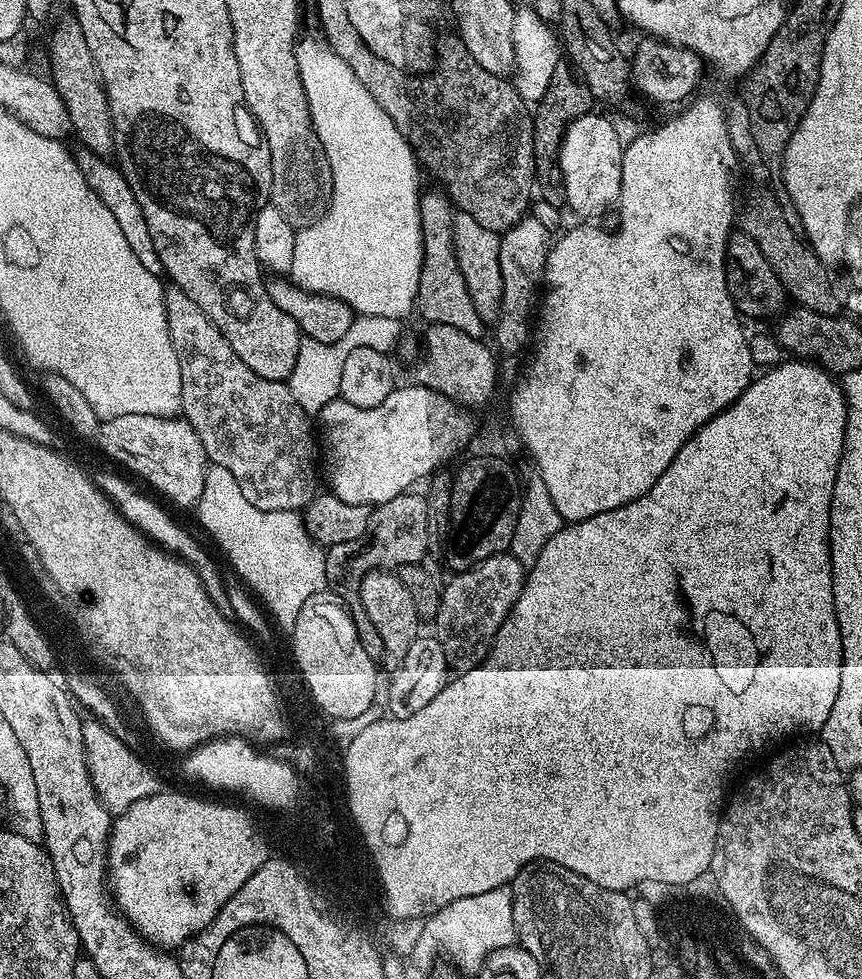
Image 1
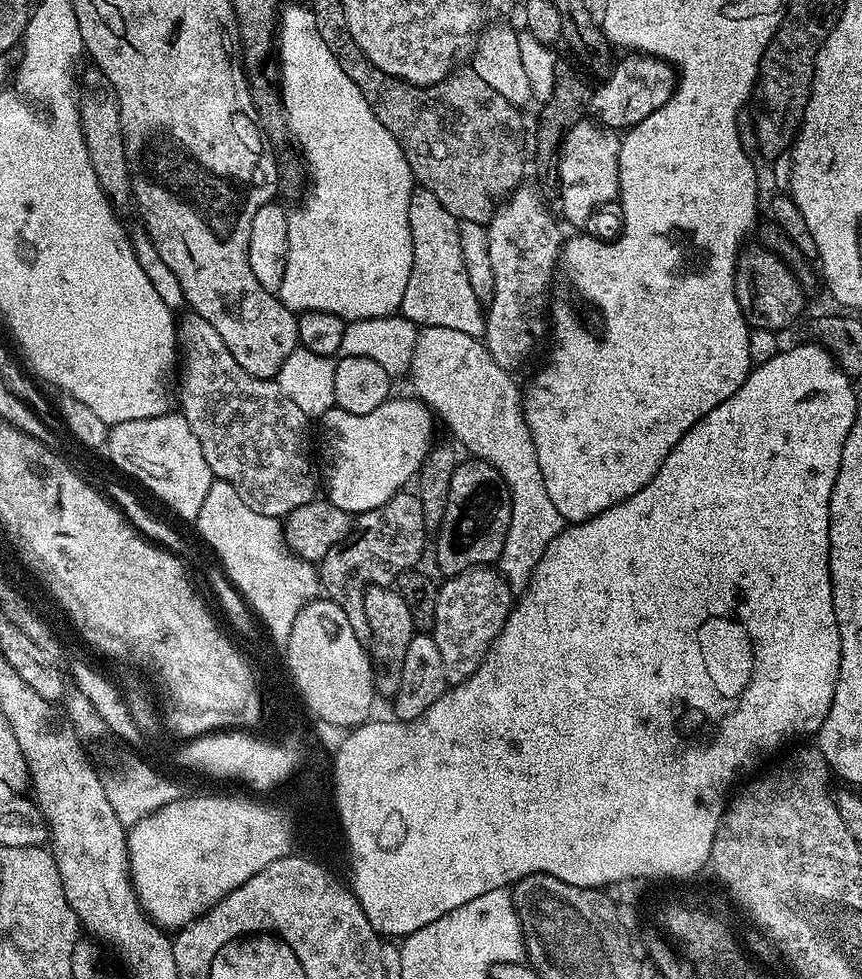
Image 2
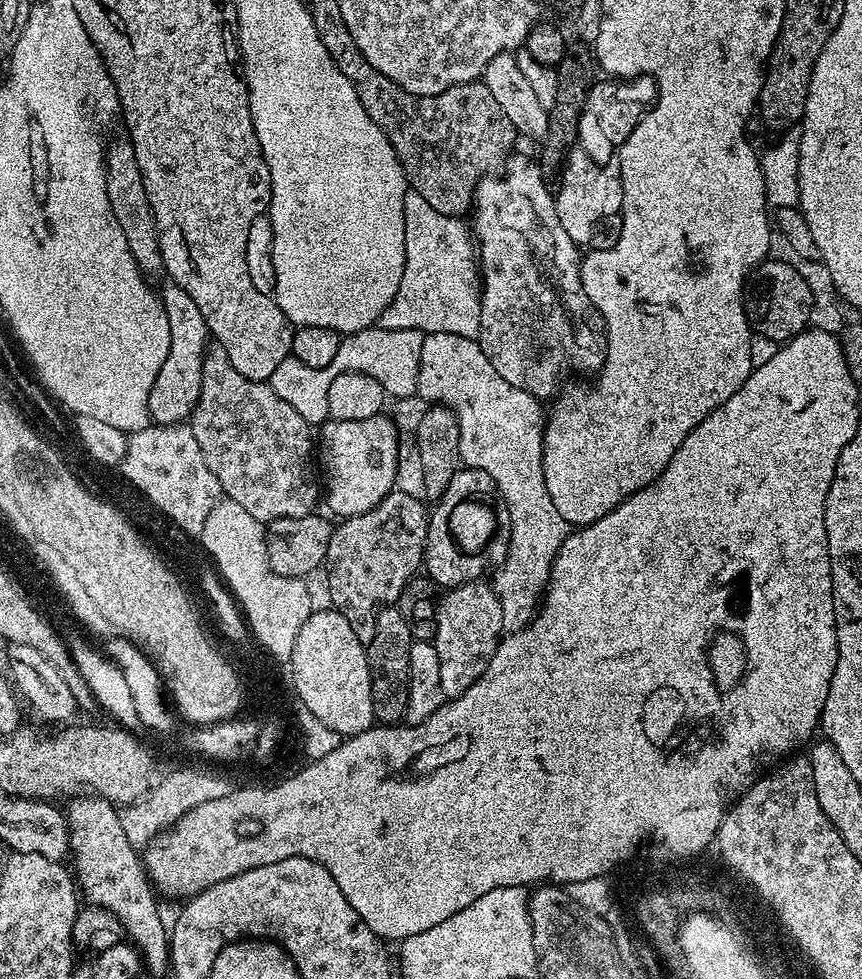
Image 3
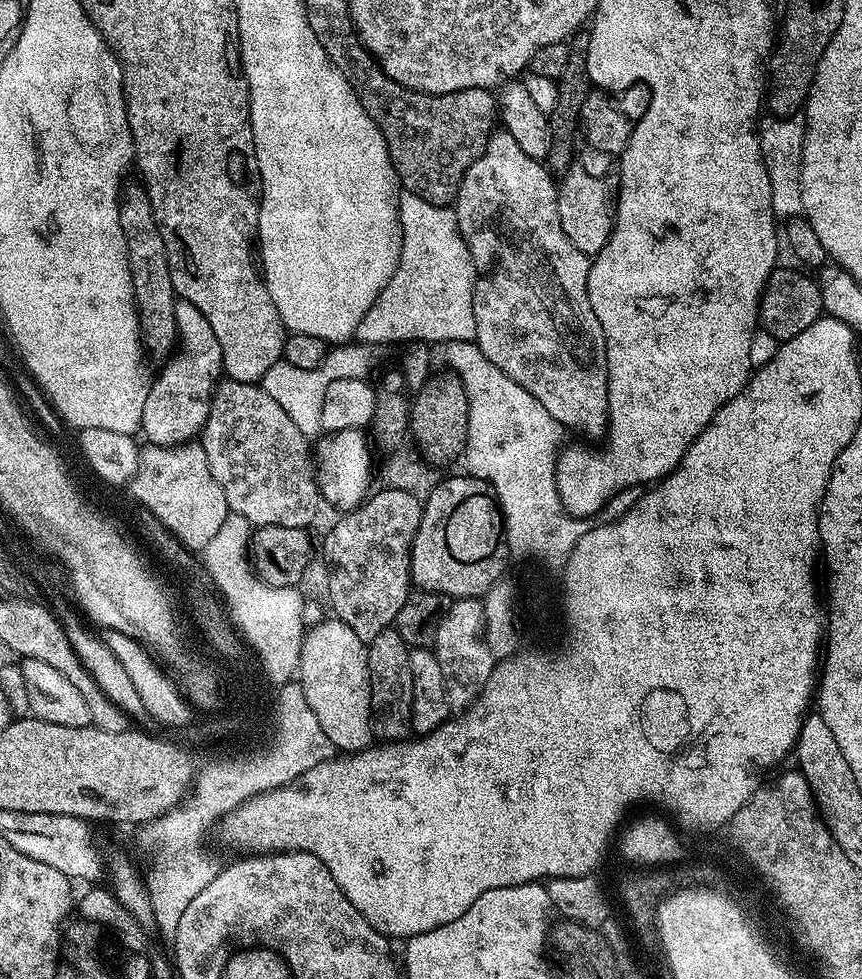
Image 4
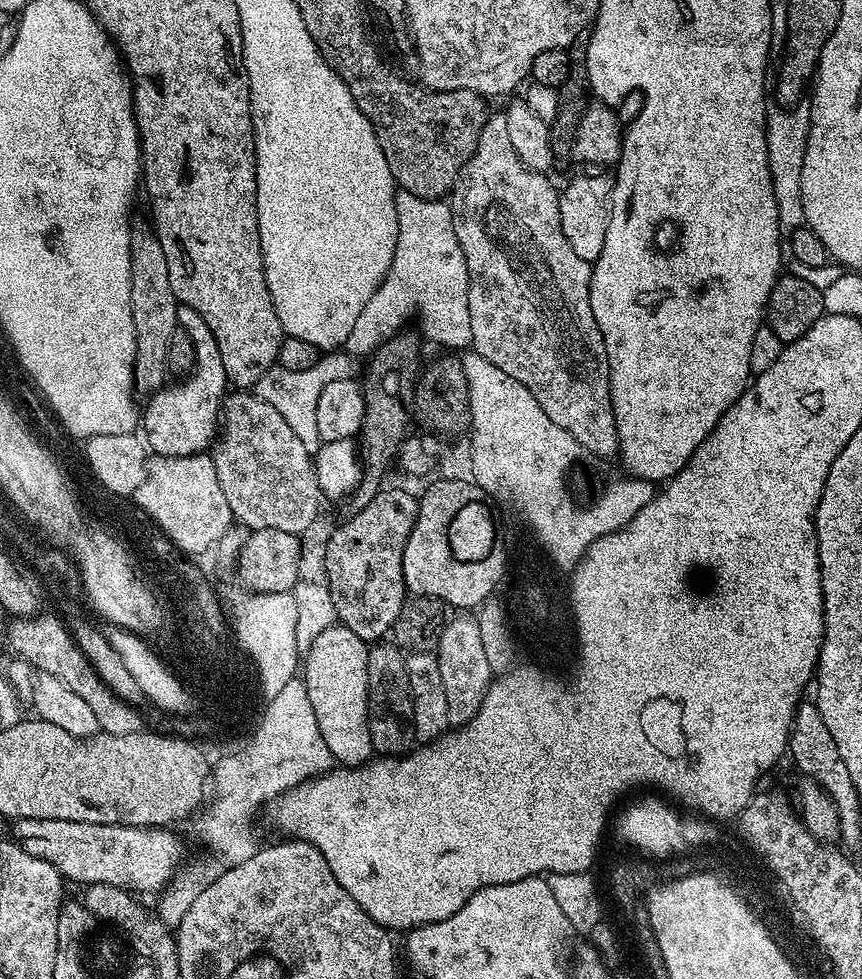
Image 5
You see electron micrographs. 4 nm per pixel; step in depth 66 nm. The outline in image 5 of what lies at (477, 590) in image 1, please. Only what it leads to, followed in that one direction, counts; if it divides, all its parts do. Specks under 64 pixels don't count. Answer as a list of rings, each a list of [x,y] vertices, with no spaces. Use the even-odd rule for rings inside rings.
[[[456,614],[442,630],[435,653],[438,670],[442,673],[442,687],[446,690],[448,723],[452,726],[467,724],[482,706],[482,698],[494,679],[490,662],[486,662],[486,650],[482,646],[482,634],[478,634],[478,622],[472,614]]]

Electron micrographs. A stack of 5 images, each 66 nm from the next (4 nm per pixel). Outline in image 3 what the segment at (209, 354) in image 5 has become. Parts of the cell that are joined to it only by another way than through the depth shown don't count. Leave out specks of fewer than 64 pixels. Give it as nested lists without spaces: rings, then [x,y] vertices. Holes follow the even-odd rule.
[[[165,282],[158,288],[160,304],[164,307],[166,322],[170,322],[170,350],[148,399],[148,414],[154,424],[182,424],[191,417],[198,402],[202,386],[202,362],[204,353],[210,347],[210,333],[206,318],[202,318],[202,309],[194,303],[194,298],[182,290],[182,286]]]

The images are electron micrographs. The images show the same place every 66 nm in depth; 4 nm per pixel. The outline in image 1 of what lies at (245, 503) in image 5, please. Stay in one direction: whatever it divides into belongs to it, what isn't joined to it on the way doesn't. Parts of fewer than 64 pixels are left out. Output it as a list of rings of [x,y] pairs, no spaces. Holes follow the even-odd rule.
[[[172,286],[165,291],[164,301],[166,302],[166,322],[168,323],[168,333],[176,347],[176,353],[180,359],[180,369],[182,370],[182,416],[187,420],[188,424],[198,434],[198,438],[202,438],[202,446],[212,464],[220,464],[223,468],[228,468],[230,474],[234,474],[236,479],[243,482],[249,489],[252,501],[264,511],[270,510],[293,510],[303,509],[312,503],[316,492],[316,444],[312,441],[312,428],[314,432],[314,424],[310,421],[309,413],[296,401],[295,395],[283,380],[267,380],[262,378],[250,370],[250,366],[246,366],[246,362],[242,362],[242,358],[238,358],[238,354],[234,350],[234,346],[230,344],[228,339],[222,334],[222,330],[218,328],[215,322],[200,309],[198,302],[194,302],[194,298],[190,298],[187,293],[179,286]]]

